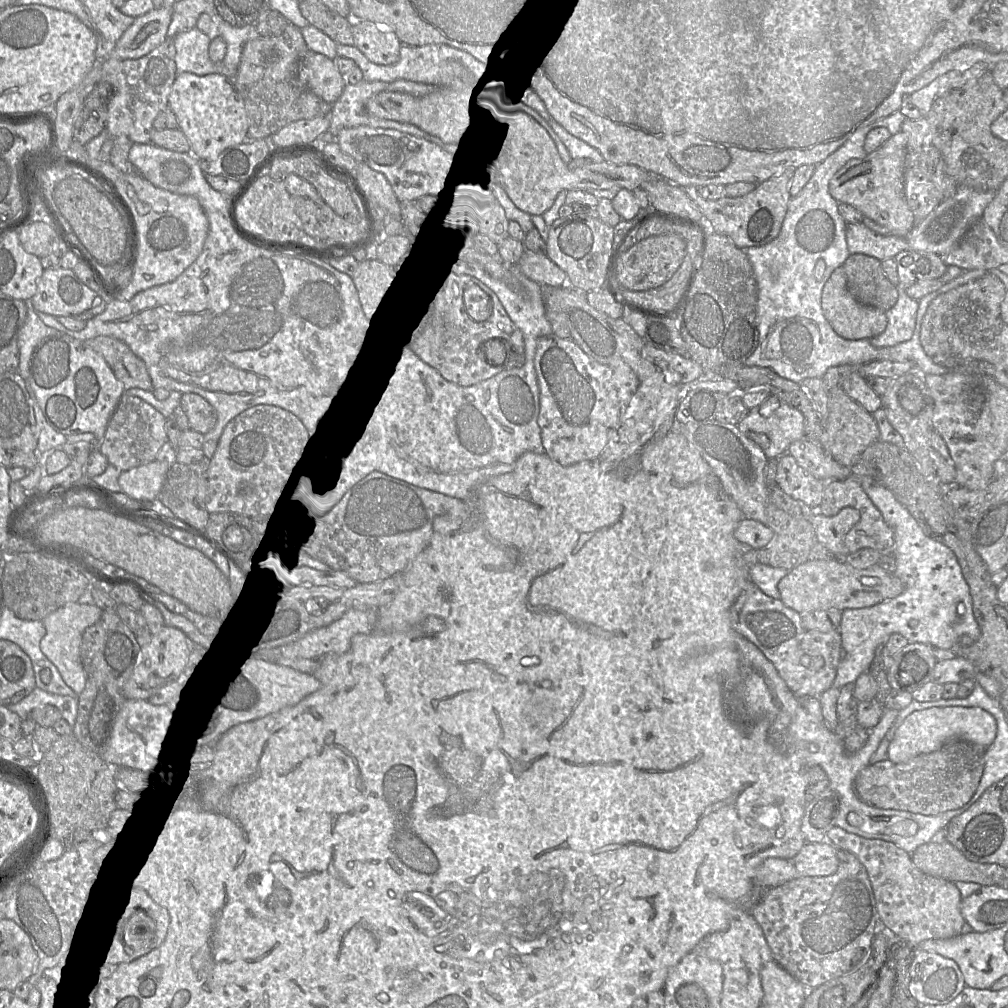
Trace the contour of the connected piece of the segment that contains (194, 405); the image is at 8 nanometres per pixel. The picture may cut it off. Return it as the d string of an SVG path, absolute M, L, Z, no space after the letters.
M183 393L180 406L185 411L191 430L204 435L216 425L216 410L199 394Z

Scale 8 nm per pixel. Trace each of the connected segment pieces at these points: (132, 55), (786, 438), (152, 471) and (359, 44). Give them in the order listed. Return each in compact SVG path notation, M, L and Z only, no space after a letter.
M154 8L135 18L134 23L118 40L110 54L110 60L139 59L162 44L173 14L173 8Z
M770 395L762 403L751 408L737 427L763 450L768 460L779 458L787 452L791 443L805 436L803 414L775 395Z
M154 460L147 464L122 471L118 484L124 494L137 501L158 498L171 465Z
M352 20L355 46L368 60L379 65L391 65L400 59L401 41L388 25L370 20Z

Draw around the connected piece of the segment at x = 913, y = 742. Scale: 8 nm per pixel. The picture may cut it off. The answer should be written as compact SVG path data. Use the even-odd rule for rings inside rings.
M933 707L914 711L897 729L890 745L889 760L906 763L913 758L935 752L952 741L968 741L988 748L996 739L997 722L980 707Z

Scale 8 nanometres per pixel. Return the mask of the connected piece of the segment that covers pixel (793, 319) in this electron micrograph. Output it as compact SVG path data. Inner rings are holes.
M871 124L856 131L824 161L815 165L815 171L806 185L796 196L790 198L781 230L776 238L765 245L740 248L749 258L758 287L756 325L759 332L759 340L754 352L743 362L744 365L770 368L782 378L796 383L800 383L806 378L822 378L827 369L833 366L842 364L861 366L865 363L879 360L911 361L923 375L941 375L954 372L952 367L936 364L926 355L920 342L921 325L916 325L913 337L905 342L894 346L875 347L869 339L856 340L840 337L823 315L821 308L823 286L831 273L837 267L842 266L850 255L846 243L847 223L838 211L838 202L829 193L829 182L833 175L849 160L866 157L864 142L870 131ZM819 260L825 262L826 269L822 278L816 279L814 269Z

